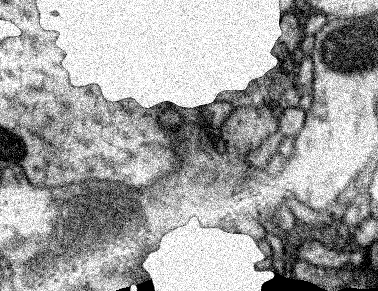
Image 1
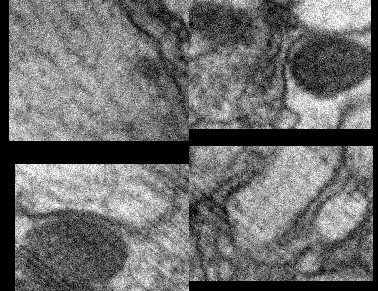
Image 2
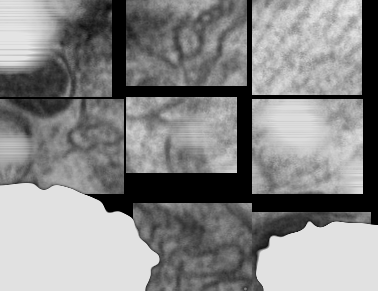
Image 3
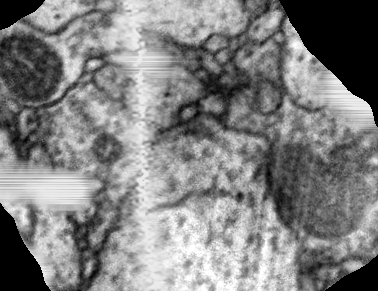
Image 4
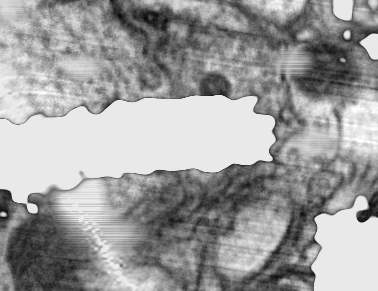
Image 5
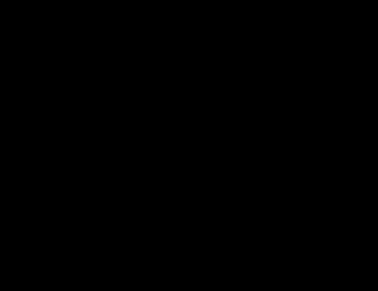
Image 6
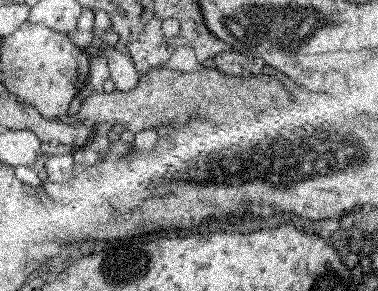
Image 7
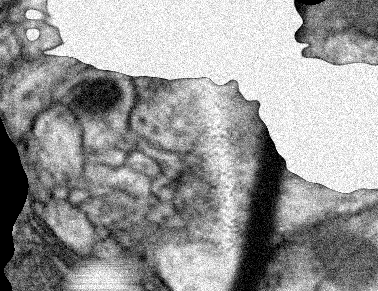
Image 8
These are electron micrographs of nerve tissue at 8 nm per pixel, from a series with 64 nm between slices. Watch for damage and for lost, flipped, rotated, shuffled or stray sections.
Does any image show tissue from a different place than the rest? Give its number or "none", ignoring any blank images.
7

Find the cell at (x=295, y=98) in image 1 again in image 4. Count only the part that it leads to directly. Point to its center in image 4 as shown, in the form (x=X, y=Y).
(x=108, y=76)

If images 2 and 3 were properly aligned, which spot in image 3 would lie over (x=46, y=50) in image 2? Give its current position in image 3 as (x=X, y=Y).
(x=323, y=53)

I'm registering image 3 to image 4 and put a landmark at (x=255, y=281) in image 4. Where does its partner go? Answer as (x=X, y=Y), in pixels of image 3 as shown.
(x=350, y=138)

